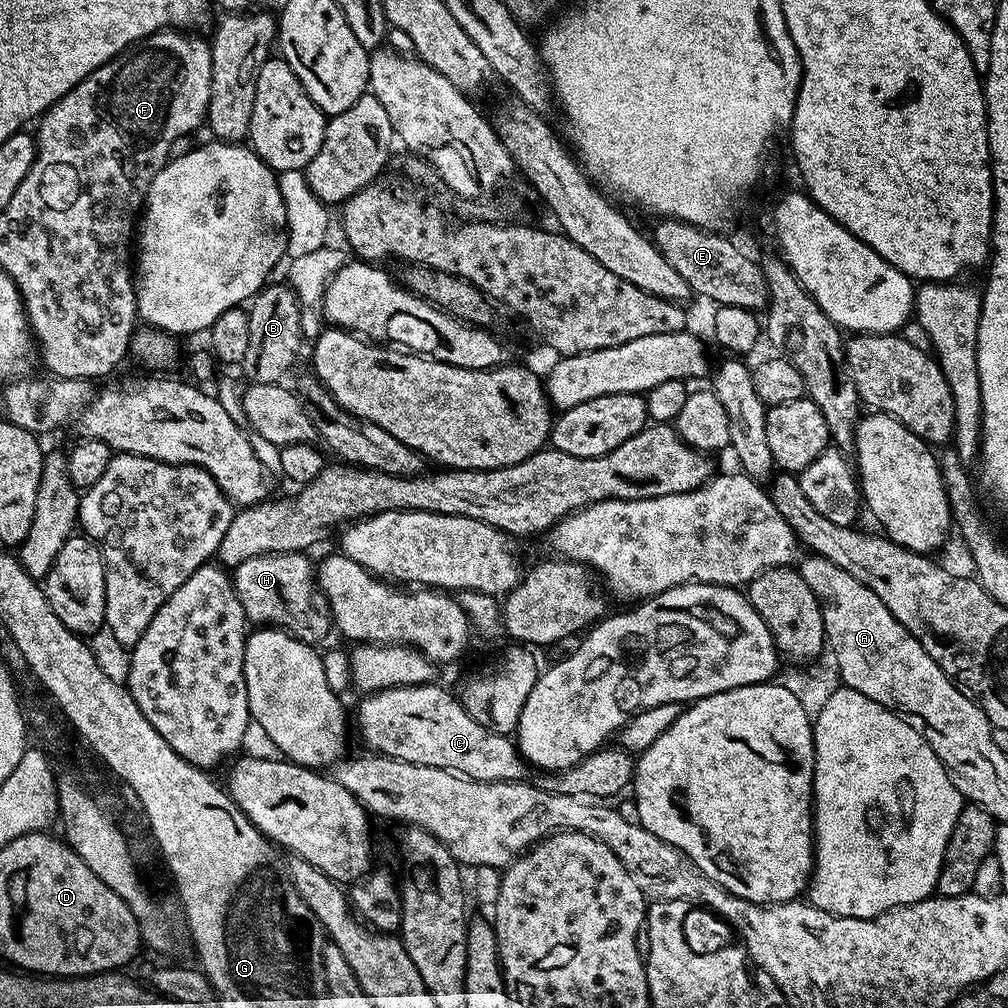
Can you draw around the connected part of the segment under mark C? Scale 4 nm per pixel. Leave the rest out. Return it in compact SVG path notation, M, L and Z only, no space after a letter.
M436 682L427 684L403 684L397 688L383 688L380 692L370 692L363 697L364 701L354 712L354 728L360 731L364 739L365 749L381 756L393 756L395 760L405 760L411 764L446 768L468 777L470 780L494 782L495 780L529 779L530 765L520 754L520 749L507 735L495 733L494 730L482 726L467 713L451 691L439 688Z

